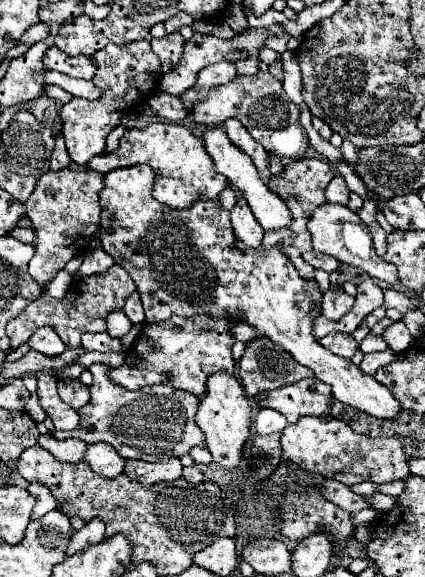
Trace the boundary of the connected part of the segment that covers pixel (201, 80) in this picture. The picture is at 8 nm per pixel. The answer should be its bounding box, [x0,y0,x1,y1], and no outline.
[182,61,236,111]

